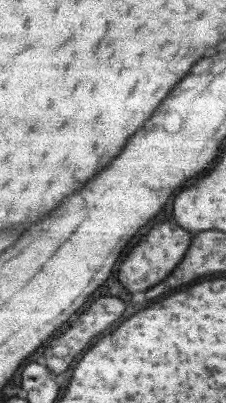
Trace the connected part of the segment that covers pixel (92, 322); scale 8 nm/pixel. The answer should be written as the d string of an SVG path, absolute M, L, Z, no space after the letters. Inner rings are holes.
M98 298L86 314L80 316L80 320L70 326L60 338L54 338L48 346L46 346L46 366L50 366L50 370L54 370L54 374L62 374L66 372L70 366L74 366L74 362L78 362L78 358L82 358L82 354L86 354L86 350L90 350L90 346L94 346L94 342L98 342L98 338L102 338L102 334L110 334L110 330L114 330L114 326L118 326L118 322L122 322L122 318L126 318L126 310L130 310L130 306L126 306L126 302L122 302L122 298Z

